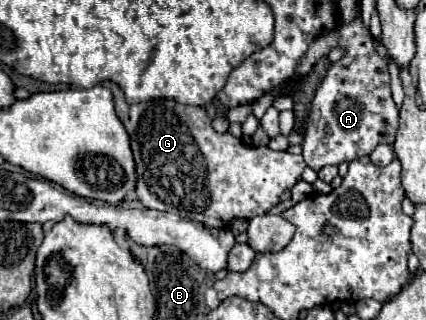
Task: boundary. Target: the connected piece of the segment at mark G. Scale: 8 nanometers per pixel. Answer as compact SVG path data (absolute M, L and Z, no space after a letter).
M105 81L103 85L111 89L115 97L117 117L123 121L129 133L137 171L135 193L147 209L171 211L209 227L229 227L235 217L253 219L255 215L263 215L265 211L275 207L279 203L281 193L285 189L291 189L301 179L301 173L307 167L301 155L273 151L269 147L247 147L231 133L217 133L211 127L211 119L207 117L205 107L181 105L173 99L155 99L147 103L129 105L117 83Z

